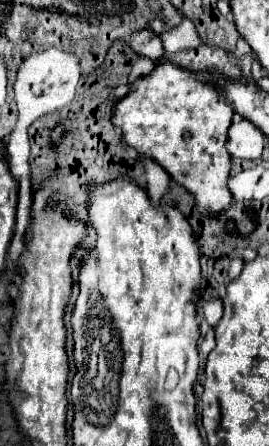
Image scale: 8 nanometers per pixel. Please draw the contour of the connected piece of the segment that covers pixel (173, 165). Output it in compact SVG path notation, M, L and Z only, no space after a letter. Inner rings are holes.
M161 62L153 68L149 76L139 78L129 86L129 94L117 102L111 120L115 126L121 128L123 142L133 150L137 150L139 160L149 158L157 162L161 168L165 168L171 174L175 182L179 182L193 194L197 210L209 214L221 214L233 202L233 196L229 196L231 192L227 188L231 156L225 148L231 116L233 116L233 106L223 98L223 94L211 82L205 80L201 72L191 72L171 62Z

